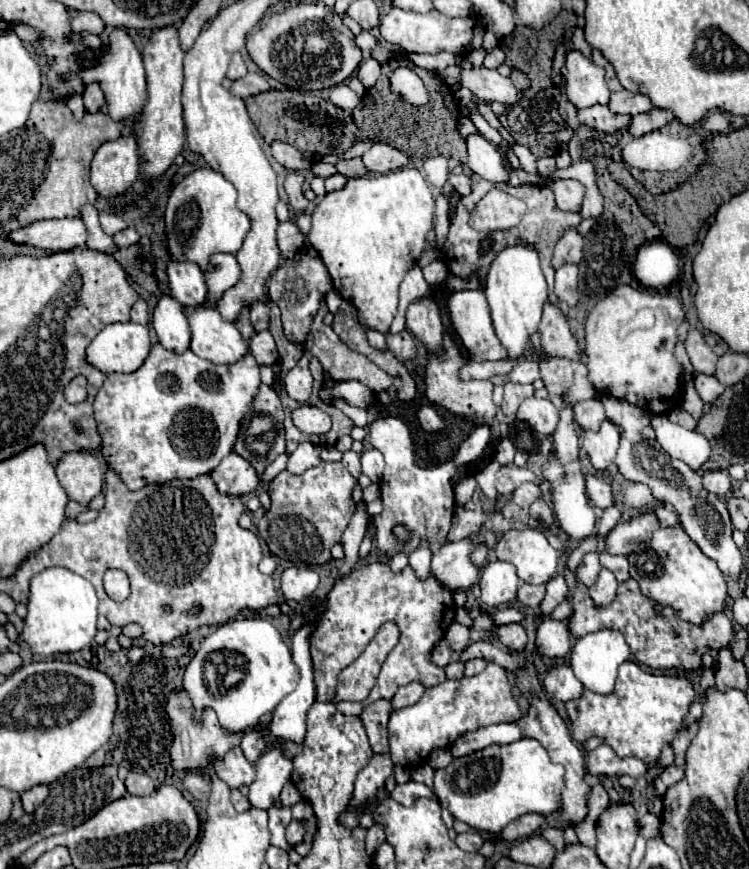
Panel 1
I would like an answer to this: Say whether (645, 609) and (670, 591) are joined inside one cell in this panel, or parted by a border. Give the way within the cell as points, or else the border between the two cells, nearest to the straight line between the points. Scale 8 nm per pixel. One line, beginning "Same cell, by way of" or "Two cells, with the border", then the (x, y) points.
Two cells, with the border (630, 577), (638, 582), (639, 588), (645, 596), (655, 600), (659, 608), (665, 606), (673, 607), (683, 620), (693, 624)

